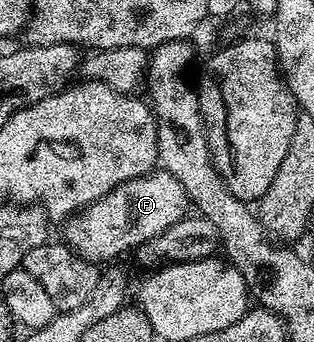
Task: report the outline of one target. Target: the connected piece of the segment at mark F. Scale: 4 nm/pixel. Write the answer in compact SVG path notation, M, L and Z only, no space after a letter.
M157 168L151 173L144 173L140 177L135 177L114 187L105 197L98 199L93 205L87 205L80 212L73 213L63 222L64 237L62 237L62 241L82 259L93 263L101 263L100 261L112 263L116 261L115 257L120 256L127 249L135 250L148 240L160 236L168 227L172 227L189 216L189 213L188 192L182 187L182 183L178 183L178 179L174 179L174 175L170 175L165 169Z

